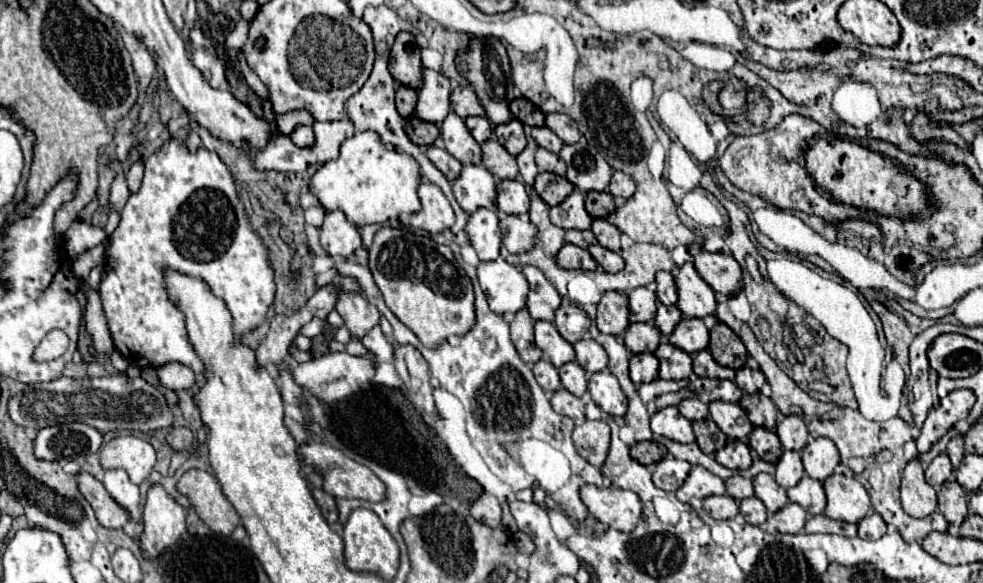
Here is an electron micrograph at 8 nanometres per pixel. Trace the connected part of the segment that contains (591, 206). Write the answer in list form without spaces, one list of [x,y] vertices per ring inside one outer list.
[[[587,192],[585,208],[593,218],[605,218],[615,210],[615,200],[609,192]]]

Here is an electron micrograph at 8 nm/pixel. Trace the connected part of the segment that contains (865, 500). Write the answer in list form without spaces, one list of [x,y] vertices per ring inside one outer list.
[[[831,474],[825,482],[825,516],[841,522],[859,522],[869,510],[869,496],[861,482],[853,476]]]

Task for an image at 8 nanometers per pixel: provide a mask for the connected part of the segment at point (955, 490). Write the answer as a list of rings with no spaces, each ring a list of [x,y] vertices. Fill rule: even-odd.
[[[951,476],[945,484],[941,484],[937,496],[939,496],[939,512],[947,518],[949,524],[961,526],[961,522],[967,516],[967,500],[965,490],[957,484],[955,476]]]

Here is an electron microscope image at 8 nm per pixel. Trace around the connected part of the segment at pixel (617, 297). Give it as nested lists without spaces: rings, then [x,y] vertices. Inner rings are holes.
[[[605,292],[597,306],[597,328],[603,334],[621,334],[629,326],[629,300],[621,292]]]

